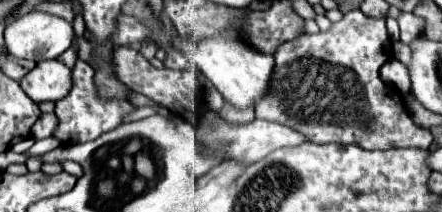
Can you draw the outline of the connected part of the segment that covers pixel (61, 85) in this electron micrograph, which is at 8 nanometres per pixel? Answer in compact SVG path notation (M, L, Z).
M57 59L39 63L33 71L29 71L21 79L21 89L35 103L59 101L69 93L69 87L71 87L71 71Z

